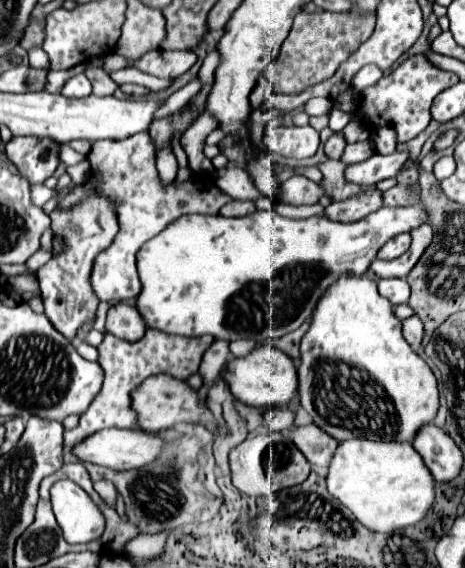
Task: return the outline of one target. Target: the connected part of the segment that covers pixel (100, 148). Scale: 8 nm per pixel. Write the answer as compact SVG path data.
M136 133L120 141L98 141L94 143L88 159L94 171L104 173L104 181L100 181L100 191L116 201L116 213L120 223L116 239L106 251L96 257L92 269L92 289L100 301L120 303L134 299L140 293L136 253L146 241L156 237L156 233L164 231L166 225L180 219L182 215L216 215L220 207L230 201L230 197L216 187L210 175L194 175L194 179L188 179L184 183L162 185L154 167L154 145L148 133Z

